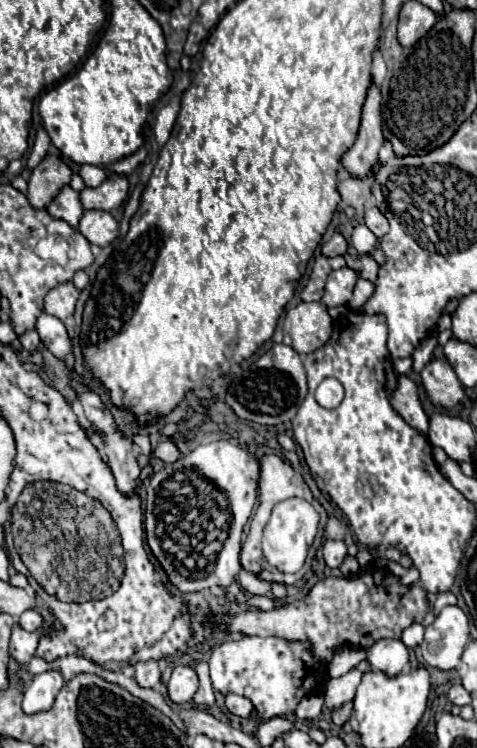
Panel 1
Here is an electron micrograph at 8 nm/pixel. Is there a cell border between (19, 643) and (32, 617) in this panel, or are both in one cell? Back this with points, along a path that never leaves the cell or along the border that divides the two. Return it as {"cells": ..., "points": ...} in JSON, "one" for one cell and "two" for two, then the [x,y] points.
{"cells":"two","points":[[16,623],[20,625],[22,629],[25,629],[29,632],[36,631],[36,629],[42,629]]}

